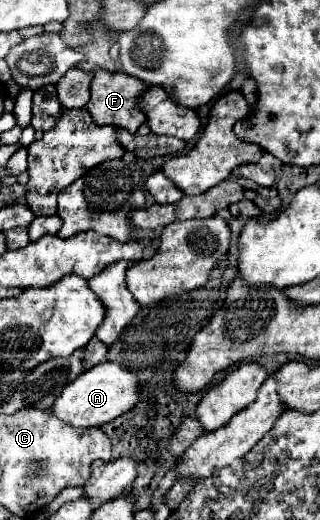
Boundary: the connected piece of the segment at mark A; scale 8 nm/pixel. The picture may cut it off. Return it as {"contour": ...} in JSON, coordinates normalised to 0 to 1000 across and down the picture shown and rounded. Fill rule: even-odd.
{"contour":[[[322,696],[272,712],[272,719],[234,727],[234,735],[209,738],[191,754],[191,765],[172,769],[172,781],[159,788],[172,792],[172,800],[184,800],[191,808],[228,819],[253,819],[253,823],[316,819],[403,792],[434,773],[434,758],[441,746],[416,712],[397,712],[366,696]]]}

